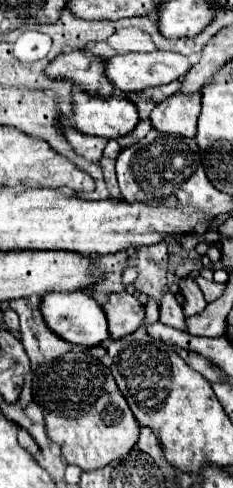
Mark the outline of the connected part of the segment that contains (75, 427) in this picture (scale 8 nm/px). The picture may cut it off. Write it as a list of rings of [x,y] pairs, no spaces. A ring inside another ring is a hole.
[[[70,351],[40,365],[34,371],[32,395],[44,411],[48,439],[60,445],[66,463],[78,465],[82,471],[102,469],[136,445],[140,427],[124,395],[116,387],[110,369],[88,353]]]

